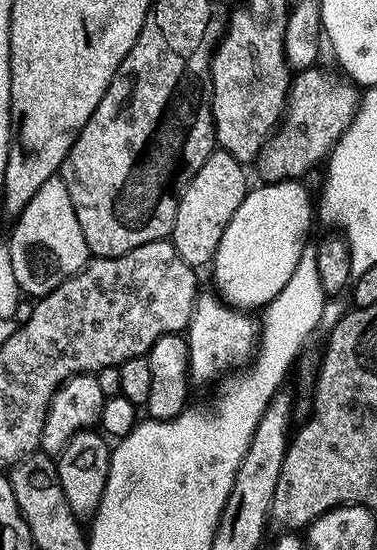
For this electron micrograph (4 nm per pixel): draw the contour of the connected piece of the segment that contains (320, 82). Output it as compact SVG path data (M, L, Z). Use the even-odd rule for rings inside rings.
M318 68L299 70L291 77L290 93L286 99L284 117L274 133L266 139L262 151L258 153L256 167L263 183L288 182L301 179L301 174L306 174L318 161L325 159L333 150L334 145L342 139L342 133L350 127L354 119L354 112L358 109L360 94L349 81L333 82L326 74L321 74Z

